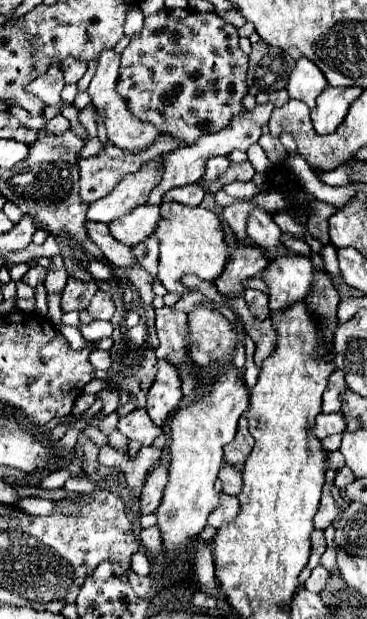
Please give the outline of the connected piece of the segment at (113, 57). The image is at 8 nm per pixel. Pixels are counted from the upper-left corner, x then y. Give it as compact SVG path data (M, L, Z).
M103 50L99 56L97 72L89 84L89 96L93 100L93 106L99 110L99 114L103 114L103 122L107 126L111 142L115 142L123 150L145 150L159 138L159 130L151 124L139 122L135 116L129 114L123 98L115 92L115 82L119 76L117 70L119 70L119 54L115 50Z

